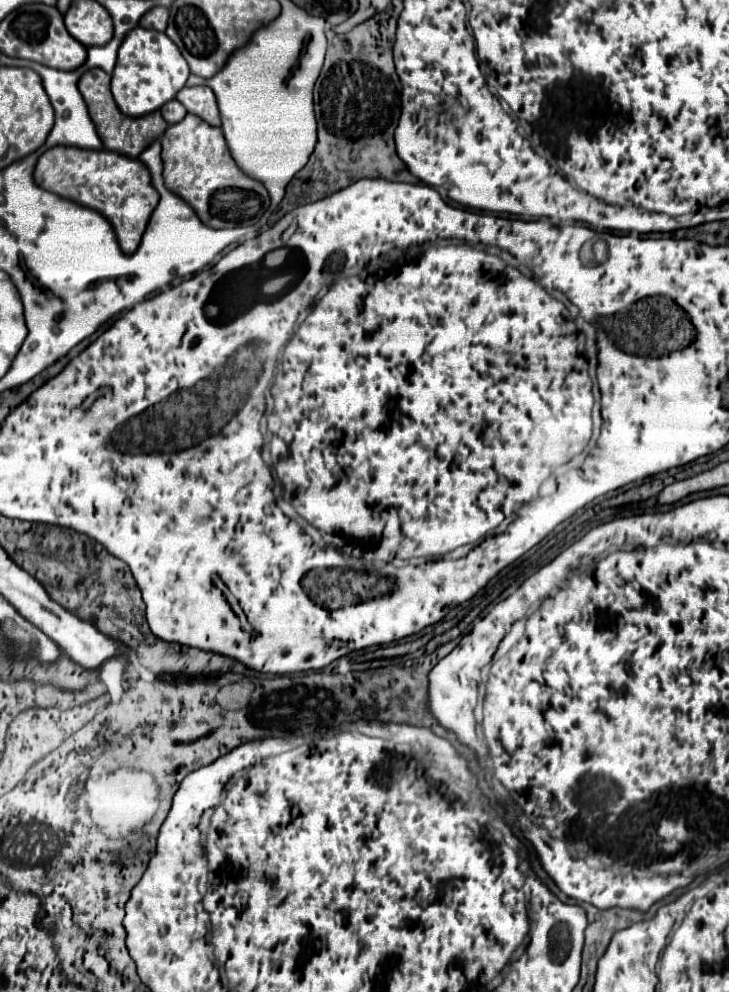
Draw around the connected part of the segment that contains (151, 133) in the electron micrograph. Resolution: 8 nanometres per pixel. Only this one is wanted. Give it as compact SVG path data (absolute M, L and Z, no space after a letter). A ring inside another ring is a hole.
M88 69L80 81L78 81L78 89L88 105L88 111L90 111L90 117L96 125L96 131L104 143L106 149L110 151L116 151L116 153L122 153L126 157L138 157L154 139L158 139L168 123L162 119L160 111L152 111L148 115L142 115L142 117L130 117L130 115L124 115L118 105L114 103L114 97L110 93L110 75L104 73L102 69Z

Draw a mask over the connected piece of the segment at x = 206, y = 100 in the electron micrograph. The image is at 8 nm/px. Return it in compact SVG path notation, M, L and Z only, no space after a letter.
M184 87L176 99L186 107L188 113L202 117L206 123L220 127L220 115L218 115L218 107L216 107L216 99L210 87Z

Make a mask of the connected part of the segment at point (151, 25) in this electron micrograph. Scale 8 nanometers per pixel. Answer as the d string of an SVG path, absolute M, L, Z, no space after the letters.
M152 7L140 21L140 27L146 29L156 29L156 31L164 31L168 23L168 9L166 7Z

